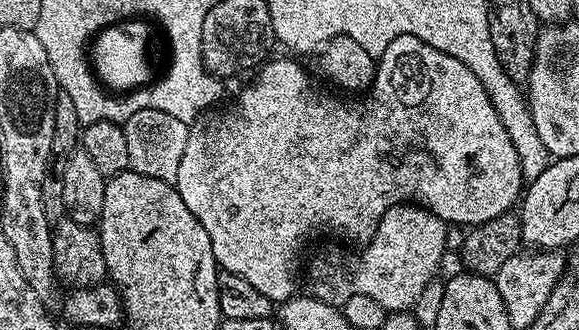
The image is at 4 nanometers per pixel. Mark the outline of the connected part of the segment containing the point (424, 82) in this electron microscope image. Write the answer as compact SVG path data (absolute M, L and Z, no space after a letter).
M413 35L394 37L394 41L386 45L386 53L378 57L376 76L370 90L363 97L357 98L360 100L352 108L348 108L342 100L319 91L312 84L311 77L295 63L295 58L274 59L265 62L255 72L256 80L249 87L242 88L229 107L209 110L189 126L186 149L182 153L174 184L182 201L186 201L186 209L190 209L190 213L202 221L202 229L210 233L210 245L214 249L217 267L238 277L246 277L246 281L250 281L250 285L254 285L254 289L258 289L258 293L265 295L274 305L285 303L297 294L296 270L300 267L300 250L304 243L319 235L333 235L336 239L349 239L352 243L363 245L376 236L378 225L390 208L401 205L423 207L425 211L435 213L442 222L449 225L461 223L464 229L471 229L477 223L494 221L494 217L509 214L515 208L512 206L520 190L526 187L522 169L518 165L518 153L514 153L510 133L506 133L506 125L502 125L482 81L478 81L478 77L474 77L474 73L470 73L470 69L466 69L458 57L450 57L450 53L442 53L442 49L434 49L434 45L426 45L426 41Z

